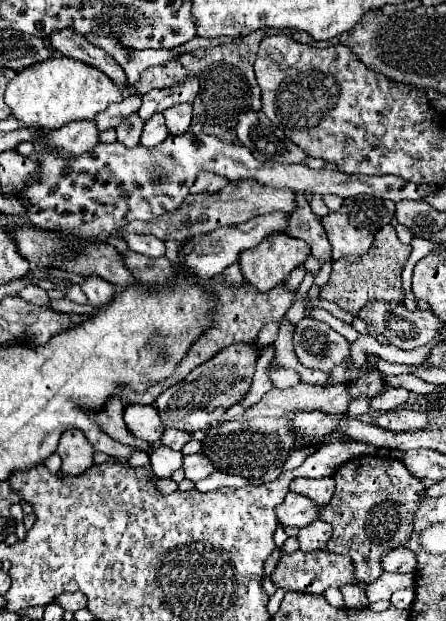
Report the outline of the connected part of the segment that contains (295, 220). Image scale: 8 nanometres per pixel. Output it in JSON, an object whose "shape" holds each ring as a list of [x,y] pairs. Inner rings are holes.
{"shape":[[[296,193],[296,195],[298,195],[298,207],[294,207],[294,211],[288,213],[288,217],[286,217],[288,219],[286,233],[292,237],[298,237],[298,239],[304,239],[320,263],[330,261],[332,249],[330,249],[330,243],[326,239],[326,231],[324,231],[320,219],[312,215],[310,205],[304,199],[304,195],[302,193]]]}

